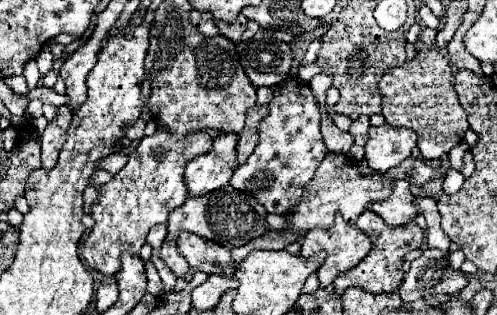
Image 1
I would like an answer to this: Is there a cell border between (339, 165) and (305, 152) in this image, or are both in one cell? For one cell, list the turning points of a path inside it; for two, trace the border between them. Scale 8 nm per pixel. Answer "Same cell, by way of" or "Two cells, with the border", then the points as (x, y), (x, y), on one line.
Two cells, with the border (290, 213), (300, 203), (304, 186), (309, 181), (312, 181), (318, 166), (320, 166), (329, 151)

